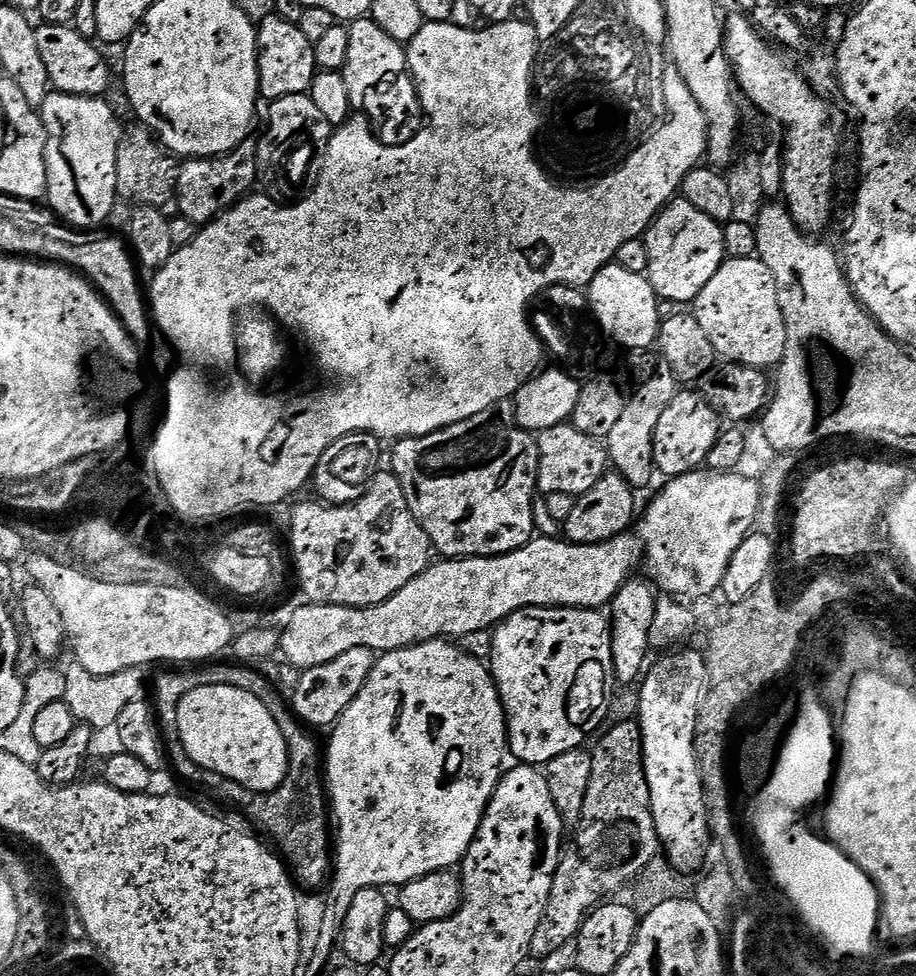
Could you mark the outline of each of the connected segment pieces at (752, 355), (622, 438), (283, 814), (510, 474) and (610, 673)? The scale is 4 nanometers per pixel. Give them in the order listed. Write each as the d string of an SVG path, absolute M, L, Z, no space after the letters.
M756 256L725 259L718 274L702 286L694 301L694 315L698 326L710 338L717 357L725 361L772 370L784 359L789 343L782 306L778 306L776 279L770 274L770 266Z
M657 370L646 382L639 385L636 393L631 393L626 414L610 430L606 438L606 451L611 467L621 476L633 490L641 490L651 482L652 476L657 475L656 470L656 431L662 418L673 404L677 403L676 387L678 381L672 372Z
M204 662L199 666L188 666L183 669L185 672L164 672L157 678L154 711L160 725L160 735L164 741L165 749L171 746L172 740L180 740L180 735L178 734L178 706L182 702L182 698L190 690L196 690L198 686L222 685L234 686L238 690L246 690L250 694L254 694L254 698L258 698L258 702L262 702L262 706L266 706L266 710L270 710L270 718L274 718L274 722L278 722L278 730L282 730L282 738L286 738L288 773L282 782L282 786L278 786L275 792L270 792L268 804L264 804L264 800L256 800L256 815L252 817L252 820L260 816L260 819L255 823L258 825L259 830L269 832L276 839L275 843L278 845L278 848L312 848L312 820L320 820L320 812L326 807L326 776L322 771L321 745L320 748L316 745L315 738L311 736L313 733L309 731L304 721L292 711L289 701L285 697L284 700L280 697L281 689L271 679L268 681L262 673L255 672L252 669L255 667L245 666L240 662L231 662L232 664L216 663L220 662Z
M504 400L500 404L490 406L490 410L482 410L482 414L474 414L474 418L466 418L462 422L454 422L454 426L446 426L434 434L415 436L405 440L395 441L391 445L392 464L390 470L398 478L402 490L406 494L406 502L414 514L414 518L426 530L433 549L444 558L467 558L470 556L505 556L522 546L529 544L536 532L535 520L532 517L534 501L538 496L536 475L540 465L540 445L533 433L527 432L518 422L512 400Z
M549 606L546 608L523 608L514 614L510 614L505 620L495 625L492 633L492 655L490 657L490 671L492 681L496 683L496 689L500 695L500 701L504 707L504 717L508 723L508 750L513 757L517 756L519 763L524 766L547 766L548 763L565 755L567 751L581 747L585 743L591 731L596 731L598 724L607 716L608 708L614 697L612 687L617 687L618 681L614 670L614 658L612 657L612 626L609 617L603 611L594 608L558 608Z

